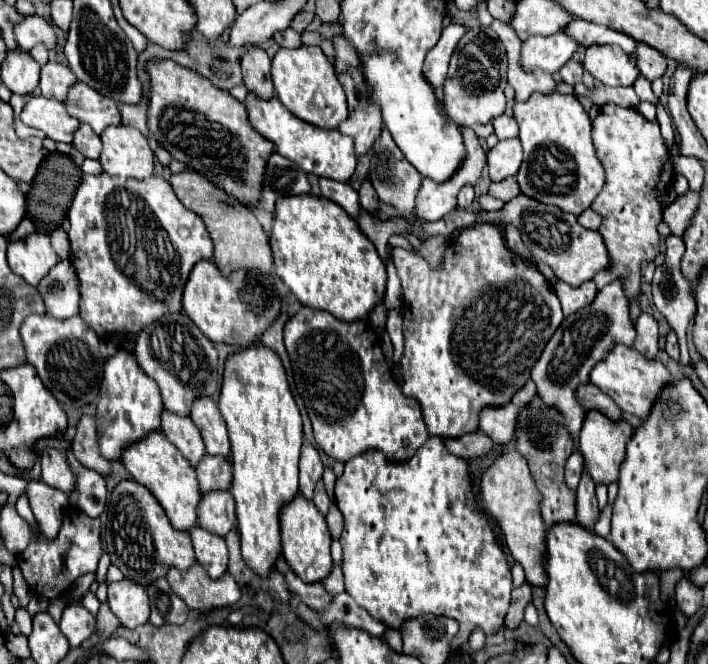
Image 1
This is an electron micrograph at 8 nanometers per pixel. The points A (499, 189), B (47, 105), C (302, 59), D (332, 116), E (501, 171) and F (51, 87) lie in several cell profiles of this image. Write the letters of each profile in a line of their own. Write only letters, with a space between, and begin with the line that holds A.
A
B
C D
E
F

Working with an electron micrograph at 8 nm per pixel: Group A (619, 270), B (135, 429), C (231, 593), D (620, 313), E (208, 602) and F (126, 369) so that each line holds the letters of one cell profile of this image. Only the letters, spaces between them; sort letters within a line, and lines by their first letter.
A
B F
C E
D

